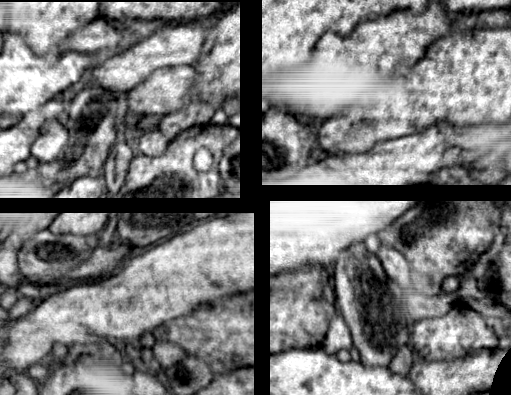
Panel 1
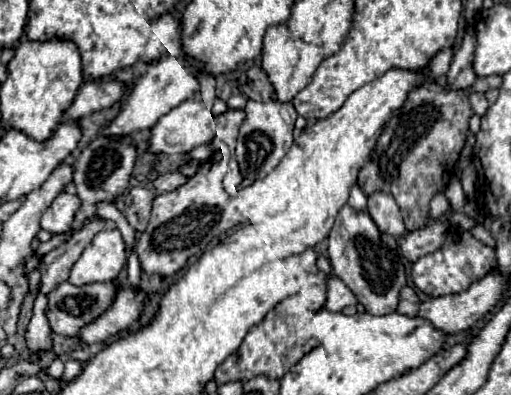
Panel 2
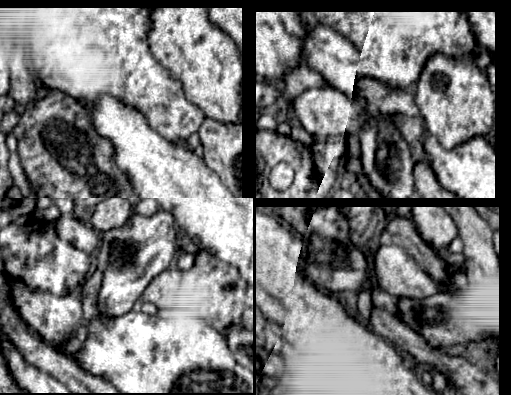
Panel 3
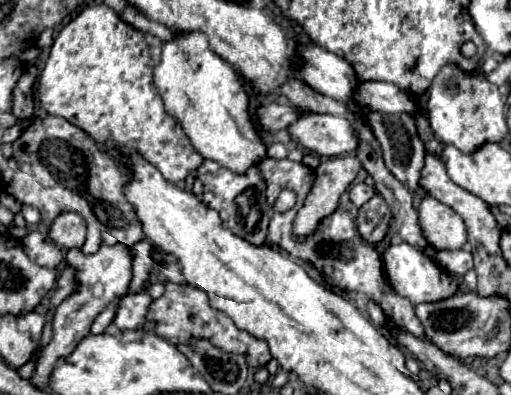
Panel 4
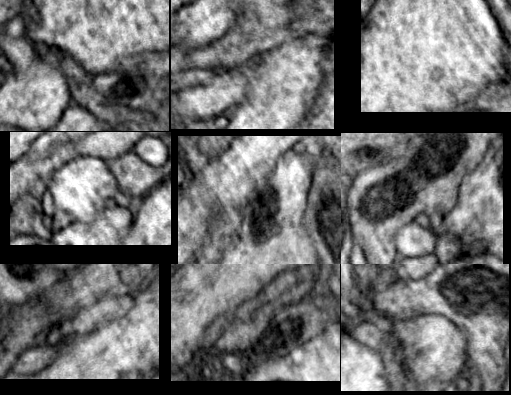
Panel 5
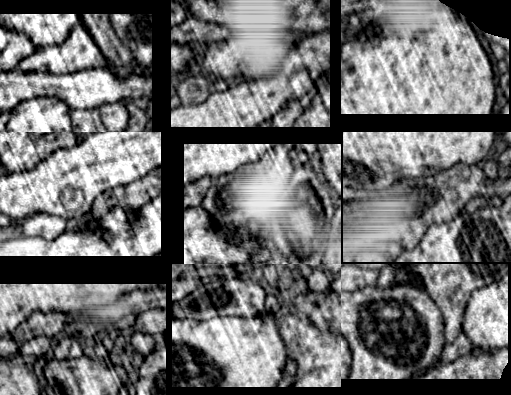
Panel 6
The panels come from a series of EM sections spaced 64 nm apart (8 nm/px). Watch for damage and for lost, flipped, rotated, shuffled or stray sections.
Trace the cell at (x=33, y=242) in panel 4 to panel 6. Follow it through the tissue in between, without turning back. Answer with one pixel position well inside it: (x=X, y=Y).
(x=348, y=278)

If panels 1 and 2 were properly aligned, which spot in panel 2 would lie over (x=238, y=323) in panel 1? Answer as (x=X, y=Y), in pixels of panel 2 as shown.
(x=279, y=329)

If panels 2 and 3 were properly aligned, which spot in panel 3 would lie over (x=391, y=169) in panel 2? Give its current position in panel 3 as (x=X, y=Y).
(x=98, y=188)

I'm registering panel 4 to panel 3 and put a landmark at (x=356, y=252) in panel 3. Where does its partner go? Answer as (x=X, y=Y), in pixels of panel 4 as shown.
(x=366, y=250)

